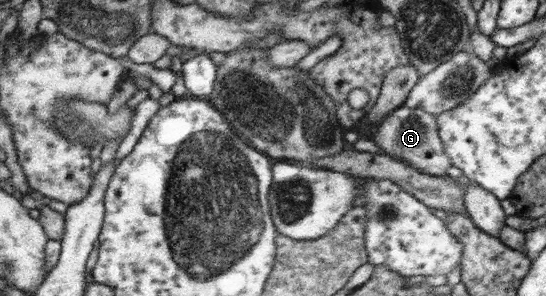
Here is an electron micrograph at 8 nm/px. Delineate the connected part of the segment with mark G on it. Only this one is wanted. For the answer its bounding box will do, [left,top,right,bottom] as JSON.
[373,107,451,176]

